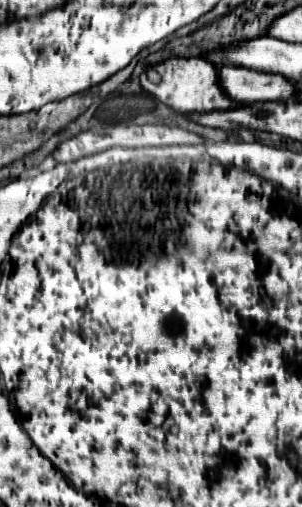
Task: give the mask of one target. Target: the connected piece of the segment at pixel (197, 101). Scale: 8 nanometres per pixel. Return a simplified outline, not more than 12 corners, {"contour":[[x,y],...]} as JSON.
{"contour":[[207,59],[155,65],[141,87],[179,113],[231,111]]}

